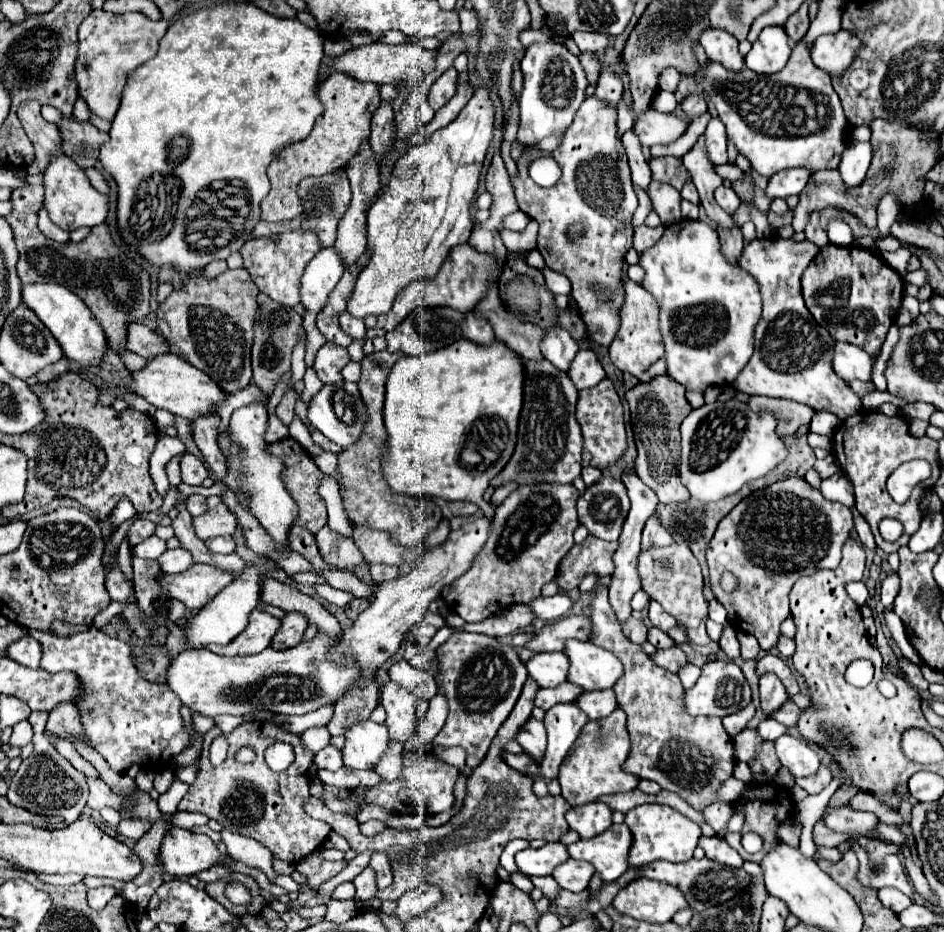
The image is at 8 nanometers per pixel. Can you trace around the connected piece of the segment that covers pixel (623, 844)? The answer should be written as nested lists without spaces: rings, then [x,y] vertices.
[[[611,825],[601,835],[593,839],[579,839],[577,843],[567,845],[567,853],[573,859],[589,861],[595,867],[595,873],[601,875],[603,883],[619,879],[627,869],[627,853],[631,847],[631,833],[621,825]]]

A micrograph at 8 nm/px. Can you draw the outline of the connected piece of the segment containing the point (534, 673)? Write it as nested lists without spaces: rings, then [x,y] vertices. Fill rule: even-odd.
[[[545,653],[531,657],[525,667],[539,687],[557,687],[567,679],[569,659],[563,653]]]

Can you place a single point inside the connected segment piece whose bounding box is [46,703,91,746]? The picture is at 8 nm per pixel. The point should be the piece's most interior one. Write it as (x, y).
(64, 721)

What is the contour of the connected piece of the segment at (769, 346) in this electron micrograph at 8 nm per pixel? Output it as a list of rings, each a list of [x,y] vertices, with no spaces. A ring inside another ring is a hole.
[[[769,237],[755,239],[745,245],[739,257],[739,267],[757,279],[763,299],[763,315],[757,323],[755,353],[733,381],[733,387],[747,395],[793,399],[797,403],[815,407],[815,411],[825,409],[829,413],[835,413],[843,421],[849,415],[861,411],[861,399],[847,387],[845,381],[841,381],[833,373],[831,359],[835,341],[823,327],[817,325],[813,315],[807,311],[799,285],[805,267],[813,261],[817,251],[819,249],[807,239],[797,243],[793,239]],[[785,349],[789,349],[789,353],[795,353],[791,371],[781,371],[781,367],[777,365],[779,353],[783,353]]]

